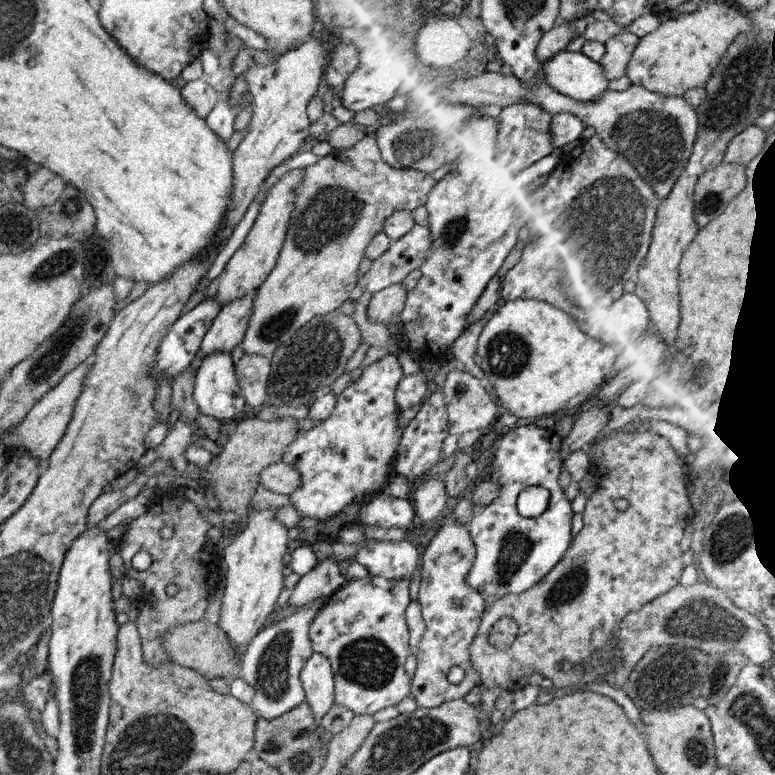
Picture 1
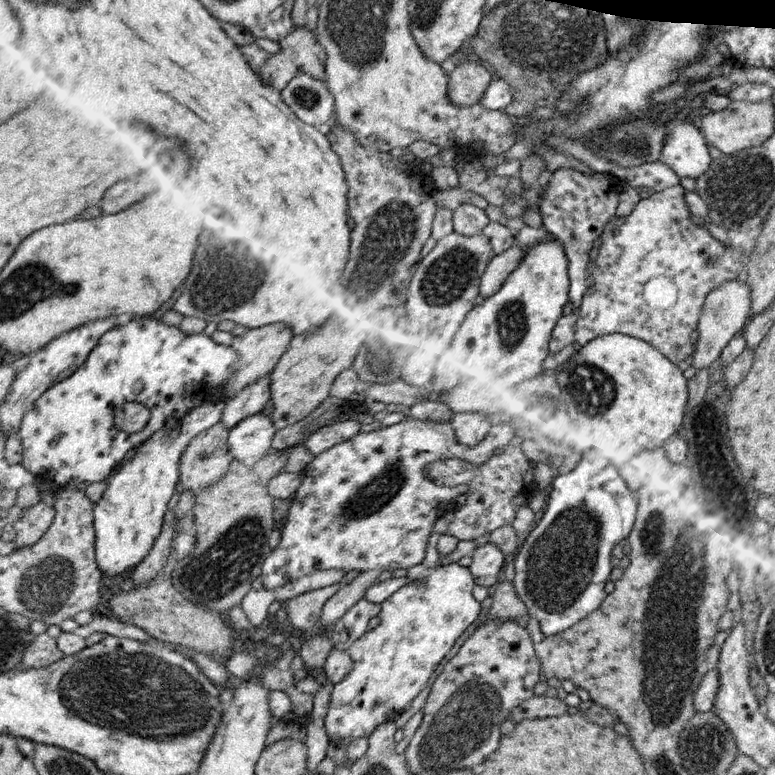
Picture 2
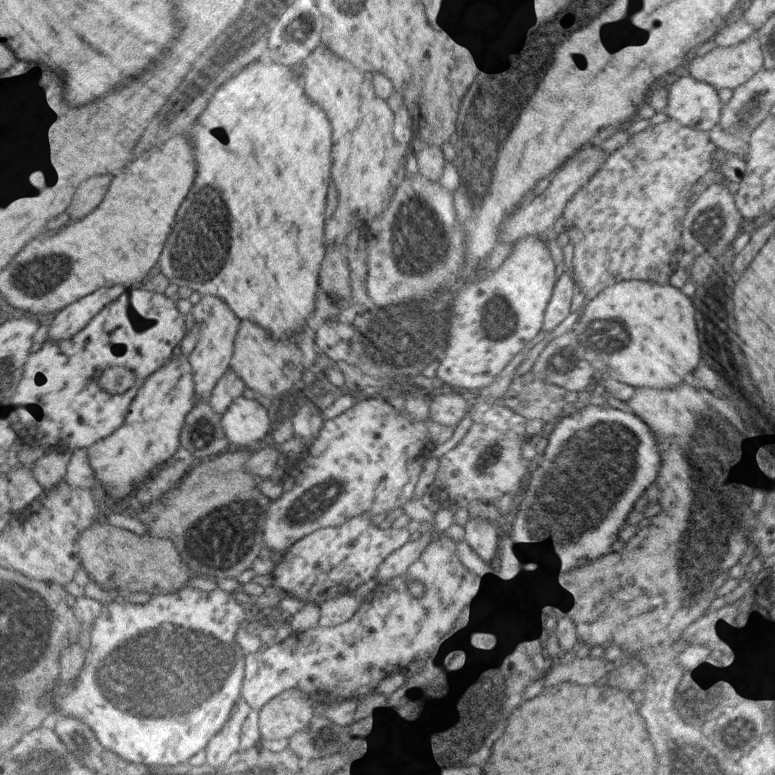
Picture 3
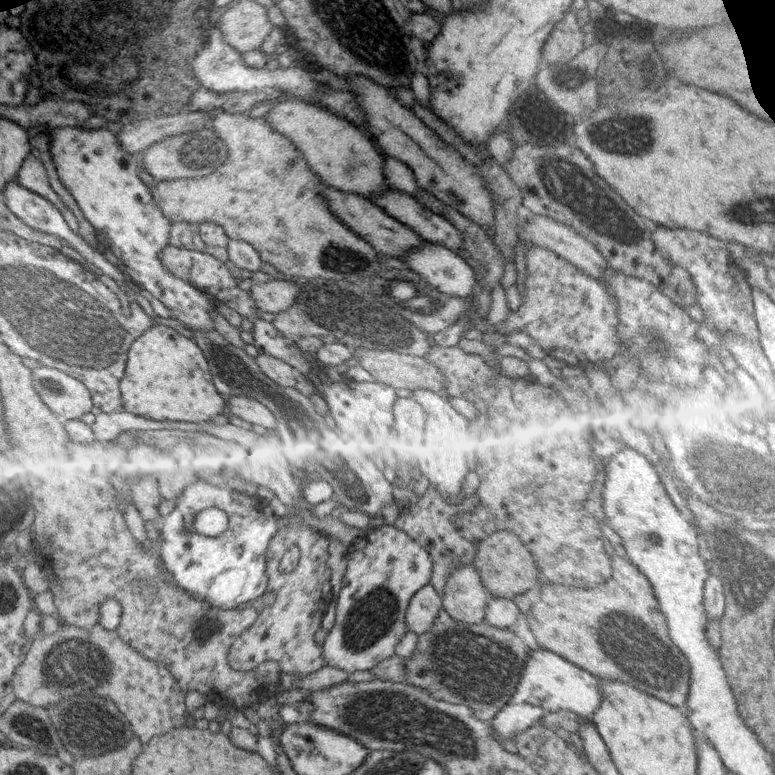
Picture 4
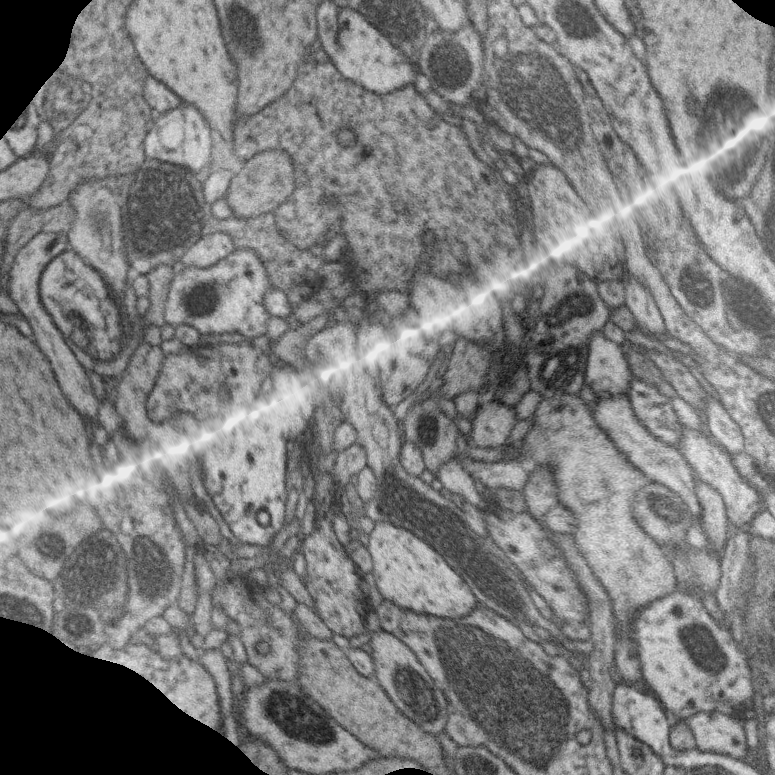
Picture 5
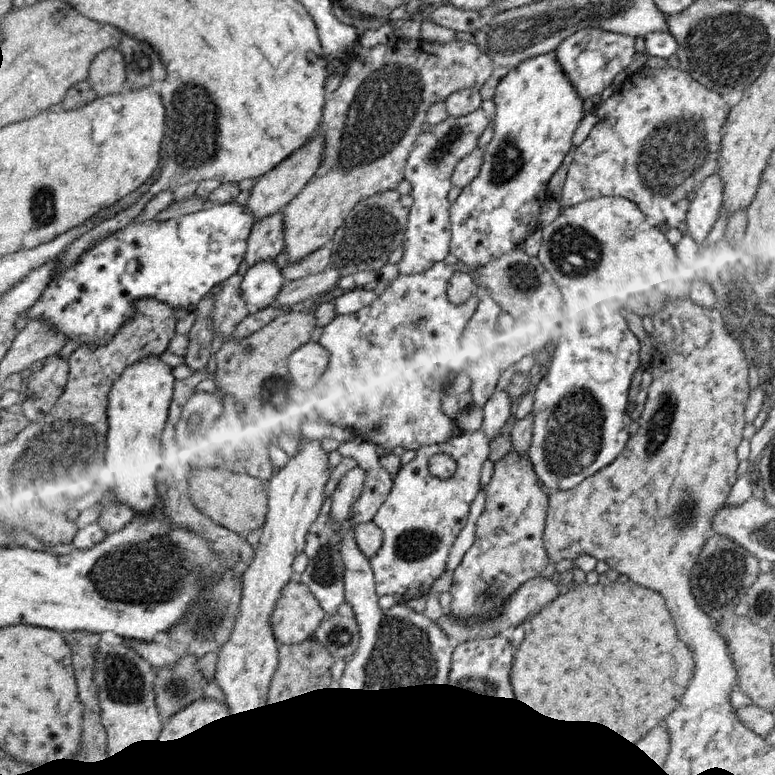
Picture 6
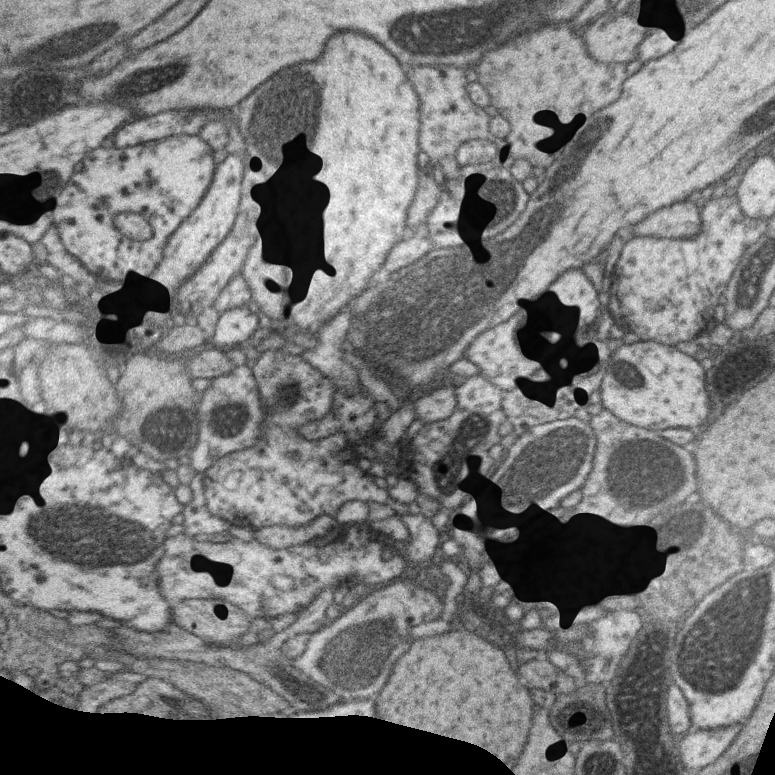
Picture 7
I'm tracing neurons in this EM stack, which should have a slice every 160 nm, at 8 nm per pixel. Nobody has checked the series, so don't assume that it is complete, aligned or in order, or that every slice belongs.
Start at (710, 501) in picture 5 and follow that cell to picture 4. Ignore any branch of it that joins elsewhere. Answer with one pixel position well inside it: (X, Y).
(137, 137)

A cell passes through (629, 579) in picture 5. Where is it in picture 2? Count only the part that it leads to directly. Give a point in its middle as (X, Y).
(394, 208)

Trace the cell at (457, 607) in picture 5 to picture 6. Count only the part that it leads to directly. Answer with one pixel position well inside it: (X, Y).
(604, 254)

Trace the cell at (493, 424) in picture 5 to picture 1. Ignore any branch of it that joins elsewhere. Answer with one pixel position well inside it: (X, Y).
(384, 306)

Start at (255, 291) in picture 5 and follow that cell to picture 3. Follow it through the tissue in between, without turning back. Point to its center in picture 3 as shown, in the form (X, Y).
(332, 663)

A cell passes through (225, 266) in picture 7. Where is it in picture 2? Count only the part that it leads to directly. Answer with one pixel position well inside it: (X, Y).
(263, 348)

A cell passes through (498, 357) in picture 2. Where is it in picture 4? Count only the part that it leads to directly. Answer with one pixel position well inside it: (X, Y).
(104, 181)

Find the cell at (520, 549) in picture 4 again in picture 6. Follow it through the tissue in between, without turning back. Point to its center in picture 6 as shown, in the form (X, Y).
(238, 502)

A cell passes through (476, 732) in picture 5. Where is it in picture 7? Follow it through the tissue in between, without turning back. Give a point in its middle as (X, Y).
(662, 294)

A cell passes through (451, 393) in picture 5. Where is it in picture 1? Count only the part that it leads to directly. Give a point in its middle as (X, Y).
(235, 475)

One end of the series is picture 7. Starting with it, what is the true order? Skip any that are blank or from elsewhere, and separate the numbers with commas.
7, 3, 2, 6, 1, 4, 5

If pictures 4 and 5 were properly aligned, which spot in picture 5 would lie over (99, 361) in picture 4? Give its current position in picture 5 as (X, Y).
(446, 653)

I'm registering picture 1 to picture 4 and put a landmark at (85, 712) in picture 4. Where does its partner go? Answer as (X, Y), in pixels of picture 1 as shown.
(682, 649)

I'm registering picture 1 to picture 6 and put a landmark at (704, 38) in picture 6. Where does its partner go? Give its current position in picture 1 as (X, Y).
(623, 129)

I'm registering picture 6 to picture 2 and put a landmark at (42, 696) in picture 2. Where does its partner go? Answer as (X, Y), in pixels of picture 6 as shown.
(70, 584)

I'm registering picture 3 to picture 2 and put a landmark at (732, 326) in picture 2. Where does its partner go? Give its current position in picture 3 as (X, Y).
(721, 245)

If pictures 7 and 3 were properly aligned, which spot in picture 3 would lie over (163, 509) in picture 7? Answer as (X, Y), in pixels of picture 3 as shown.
(232, 620)

